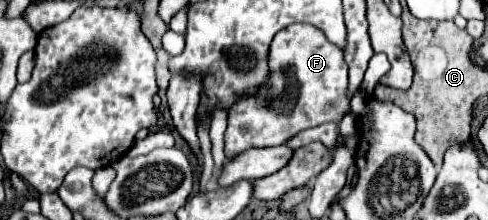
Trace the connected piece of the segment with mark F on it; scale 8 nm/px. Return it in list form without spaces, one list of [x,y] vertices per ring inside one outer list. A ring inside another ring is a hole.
[[[294,23],[282,29],[270,45],[268,65],[272,67],[270,87],[232,107],[224,135],[224,153],[228,159],[248,147],[282,145],[302,129],[316,127],[332,119],[340,121],[346,113],[350,113],[350,101],[346,97],[348,65],[344,55],[314,25]],[[268,99],[270,105],[266,105]]]

